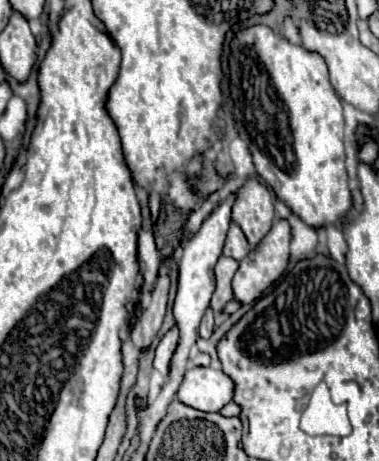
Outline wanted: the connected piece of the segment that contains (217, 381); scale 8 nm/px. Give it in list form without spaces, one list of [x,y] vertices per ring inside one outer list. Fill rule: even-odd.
[[[194,366],[180,384],[178,400],[202,412],[218,412],[232,400],[232,394],[234,382],[222,370]]]

